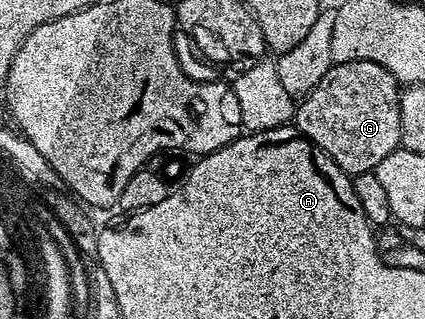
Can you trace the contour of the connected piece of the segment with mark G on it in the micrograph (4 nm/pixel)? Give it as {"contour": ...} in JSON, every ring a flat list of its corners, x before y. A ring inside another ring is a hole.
{"contour":[[370,60,334,64,327,74,296,105,295,127,319,150,323,150,349,177,376,170,401,143,401,94,397,79]]}

